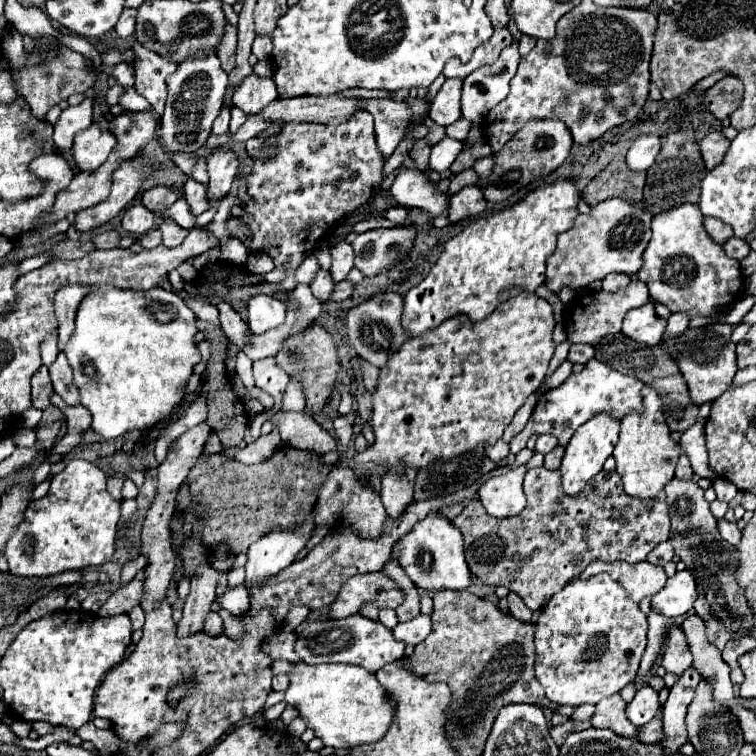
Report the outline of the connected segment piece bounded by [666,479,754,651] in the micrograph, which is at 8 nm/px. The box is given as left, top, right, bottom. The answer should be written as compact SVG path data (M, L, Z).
M672 479L666 485L666 503L670 507L672 519L670 543L676 555L686 563L686 569L696 579L698 599L694 603L694 611L706 619L708 639L718 651L722 651L728 641L750 635L754 623L754 615L744 597L744 589L736 581L738 549L718 535L718 523L708 509L704 491L694 481Z

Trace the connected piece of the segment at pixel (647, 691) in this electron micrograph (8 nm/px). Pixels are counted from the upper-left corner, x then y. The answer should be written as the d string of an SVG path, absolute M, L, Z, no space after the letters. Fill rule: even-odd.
M644 685L636 691L634 699L626 705L626 715L628 715L632 725L642 727L644 723L648 723L658 713L660 707L662 705L658 701L658 693L652 687Z

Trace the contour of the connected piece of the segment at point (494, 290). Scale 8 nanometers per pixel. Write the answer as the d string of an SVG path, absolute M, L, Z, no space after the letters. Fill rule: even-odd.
M566 177L544 183L512 207L466 225L462 233L446 243L434 271L430 271L418 287L412 287L406 293L402 311L404 331L410 337L422 335L444 319L460 313L468 315L472 321L482 321L488 311L494 311L506 297L506 291L514 287L536 291L546 281L546 259L554 253L558 235L568 231L580 215L580 201L582 193L578 181Z

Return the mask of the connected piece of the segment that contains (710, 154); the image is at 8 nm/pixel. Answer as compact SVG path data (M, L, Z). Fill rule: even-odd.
M710 131L704 135L704 139L698 145L700 145L700 153L706 169L714 169L722 161L722 155L726 153L726 147L730 145L730 141L720 131Z

